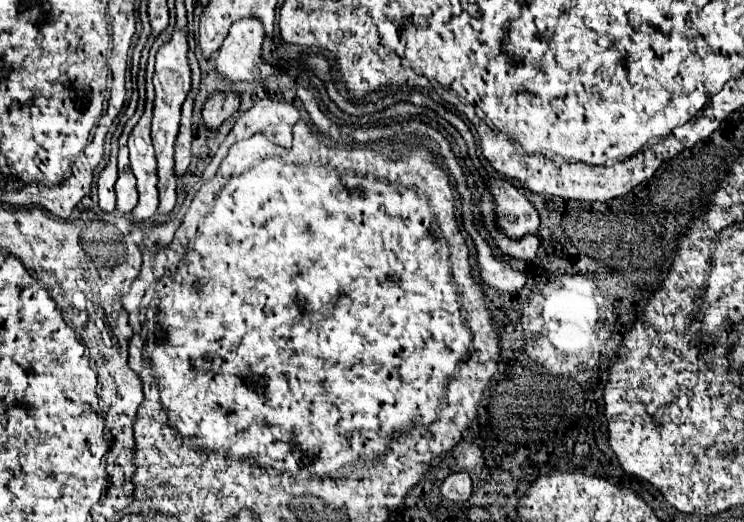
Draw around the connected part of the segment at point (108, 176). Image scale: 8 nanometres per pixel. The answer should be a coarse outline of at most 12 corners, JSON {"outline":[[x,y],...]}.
{"outline":[[101,172],[97,180],[99,206],[115,210],[117,172]]}

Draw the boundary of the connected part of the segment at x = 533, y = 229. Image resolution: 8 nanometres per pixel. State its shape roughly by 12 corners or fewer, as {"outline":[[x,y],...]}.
{"outline":[[513,184],[495,206],[509,238],[537,234],[539,214]]}

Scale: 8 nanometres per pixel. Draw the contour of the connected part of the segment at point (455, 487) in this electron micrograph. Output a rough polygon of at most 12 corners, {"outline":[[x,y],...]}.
{"outline":[[466,472],[446,478],[441,492],[451,502],[465,502],[472,493]]}

